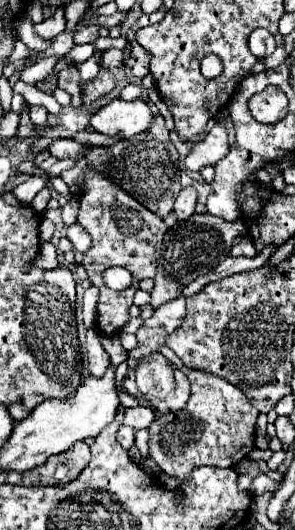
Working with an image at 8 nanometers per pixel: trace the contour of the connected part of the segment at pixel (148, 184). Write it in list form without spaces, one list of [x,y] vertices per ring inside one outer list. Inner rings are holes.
[[[151,104],[153,122],[149,132],[141,132],[129,140],[121,140],[109,148],[91,148],[85,156],[85,164],[89,160],[91,166],[99,168],[105,176],[117,180],[129,194],[137,196],[145,208],[149,208],[159,218],[165,218],[173,210],[173,202],[181,190],[179,180],[179,154],[169,138],[169,130],[165,128],[165,120],[159,114],[157,106]]]

